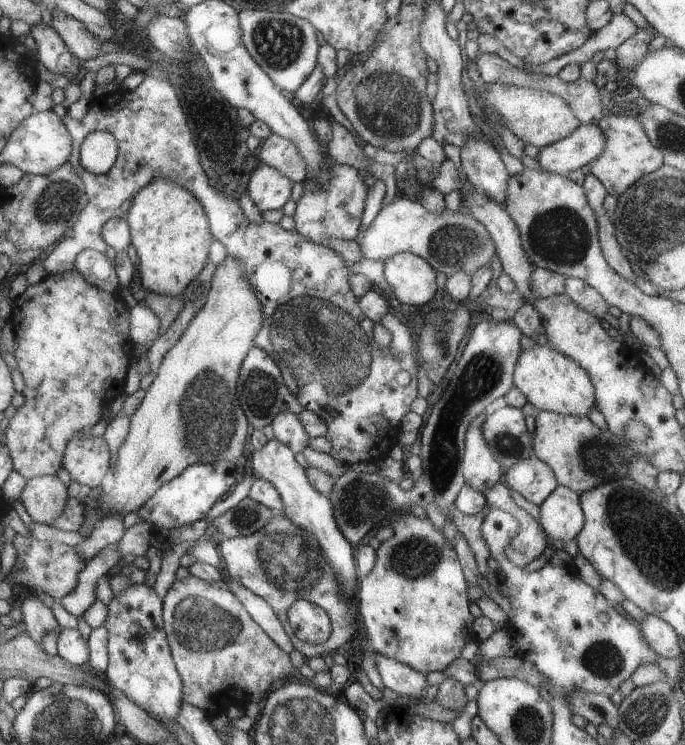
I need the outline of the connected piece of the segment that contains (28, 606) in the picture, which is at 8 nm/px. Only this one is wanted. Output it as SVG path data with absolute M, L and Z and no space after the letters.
M36 593L24 599L22 603L23 622L26 624L26 633L38 644L42 644L44 634L58 628L58 622L52 610L40 600Z

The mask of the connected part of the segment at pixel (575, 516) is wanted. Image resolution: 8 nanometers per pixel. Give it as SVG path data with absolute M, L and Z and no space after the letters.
M559 485L540 506L540 525L554 540L576 539L585 524L580 494Z

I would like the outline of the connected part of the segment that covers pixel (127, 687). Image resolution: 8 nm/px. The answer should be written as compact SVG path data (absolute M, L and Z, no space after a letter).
M132 583L124 592L120 592L118 596L115 595L107 606L108 618L103 626L106 626L106 630L108 630L109 664L103 676L113 688L118 688L147 714L163 723L164 720L173 722L184 704L184 696L182 696L184 686L172 659L167 635L164 631L163 600L160 600L160 596L154 592L152 586L146 586L145 583Z

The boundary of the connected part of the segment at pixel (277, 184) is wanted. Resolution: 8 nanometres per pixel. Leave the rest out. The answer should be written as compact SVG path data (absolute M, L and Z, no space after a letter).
M263 163L251 172L247 192L263 213L282 208L292 195L293 185L282 172Z

